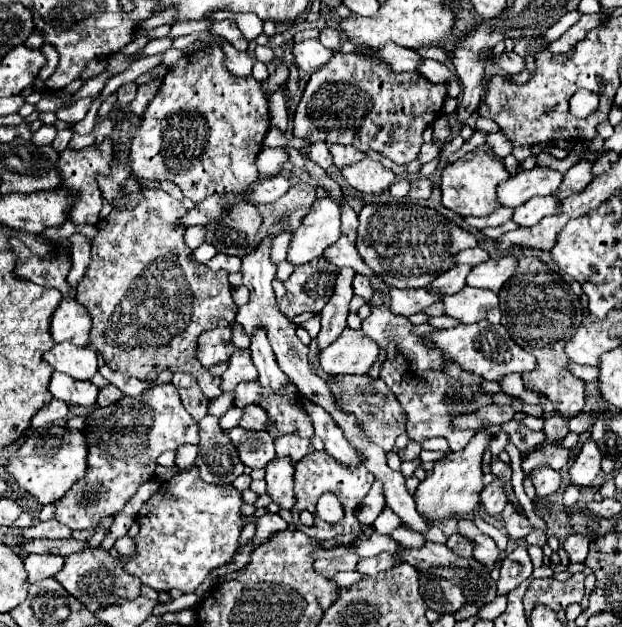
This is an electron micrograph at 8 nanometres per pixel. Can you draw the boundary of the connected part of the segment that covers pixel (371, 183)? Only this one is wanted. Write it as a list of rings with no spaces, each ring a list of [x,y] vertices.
[[[371,159],[345,165],[341,169],[341,175],[355,191],[361,193],[381,193],[389,189],[391,183],[395,181],[393,171],[385,169],[379,161],[371,161]]]

